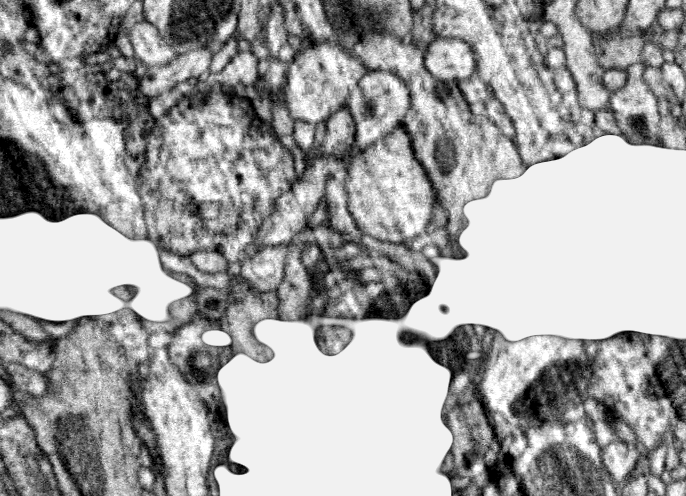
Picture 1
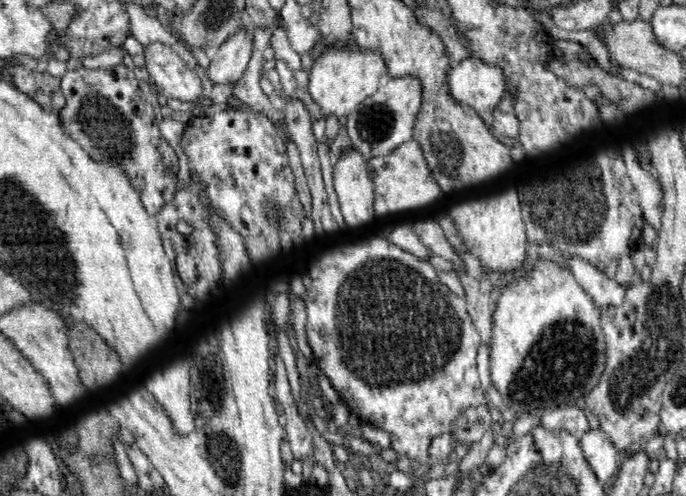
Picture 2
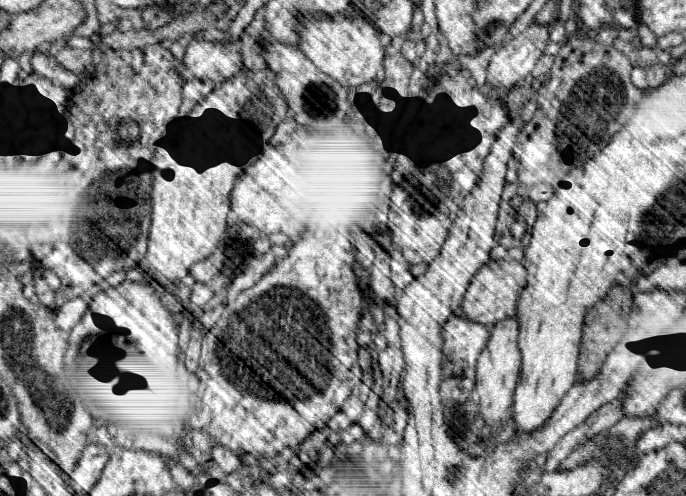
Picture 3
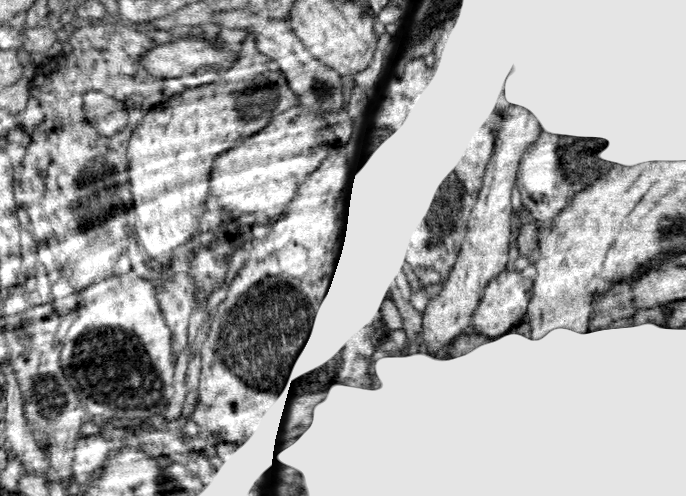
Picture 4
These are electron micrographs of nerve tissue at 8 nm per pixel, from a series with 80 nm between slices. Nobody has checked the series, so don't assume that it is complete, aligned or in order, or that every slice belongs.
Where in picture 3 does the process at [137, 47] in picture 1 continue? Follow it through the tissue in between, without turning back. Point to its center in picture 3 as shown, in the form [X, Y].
[515, 62]

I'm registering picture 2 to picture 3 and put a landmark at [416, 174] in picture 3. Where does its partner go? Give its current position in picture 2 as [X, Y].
[280, 196]

